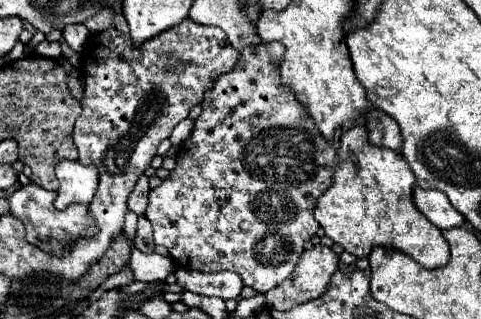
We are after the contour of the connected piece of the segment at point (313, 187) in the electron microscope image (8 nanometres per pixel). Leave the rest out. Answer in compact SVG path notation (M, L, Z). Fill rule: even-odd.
M259 43L259 45L253 45L253 47L245 47L245 51L241 51L241 57L239 57L237 65L233 67L233 71L221 75L215 81L213 89L209 89L205 93L205 99L201 103L203 113L197 117L191 137L177 151L177 167L171 171L171 175L159 187L155 187L151 191L149 207L147 207L147 213L145 213L145 217L153 225L155 243L167 247L169 255L173 257L173 261L179 267L197 269L197 271L203 271L203 273L235 271L243 279L243 283L247 287L253 287L259 293L267 293L269 289L273 289L279 283L283 283L293 273L293 269L297 267L297 261L299 261L299 257L303 253L303 245L319 229L319 223L313 219L313 207L315 207L317 199L333 185L333 173L335 173L335 169L339 165L339 137L341 137L341 133L337 131L337 137L333 139L333 143L327 143L321 137L321 133L315 127L315 123L309 117L309 113L295 101L293 91L281 83L279 69L281 69L283 55L285 55L285 47L281 43Z

